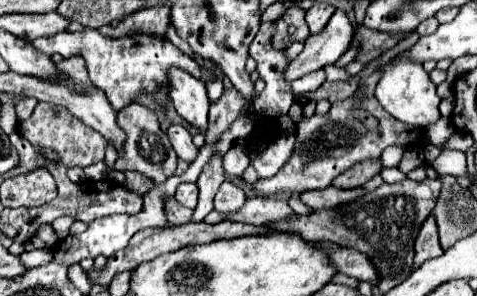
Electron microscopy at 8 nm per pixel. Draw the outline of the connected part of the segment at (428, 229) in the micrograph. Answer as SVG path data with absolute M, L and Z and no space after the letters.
M429 216L415 240L415 258L413 258L413 270L417 270L425 260L441 256L443 248L439 244L439 234L437 234L437 222L433 216Z

